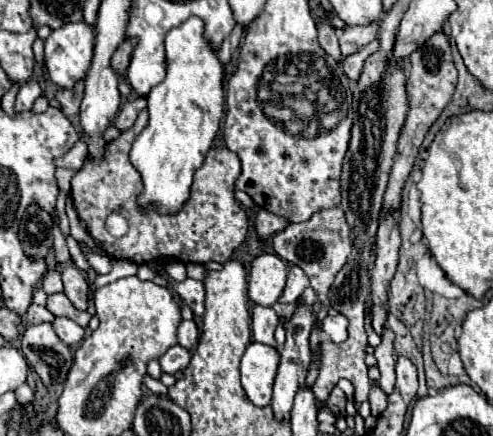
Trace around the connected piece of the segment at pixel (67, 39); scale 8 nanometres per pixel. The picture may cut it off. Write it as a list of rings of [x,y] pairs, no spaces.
[[[67,23],[45,39],[45,65],[57,87],[73,89],[85,77],[93,55],[93,37],[87,23]]]

